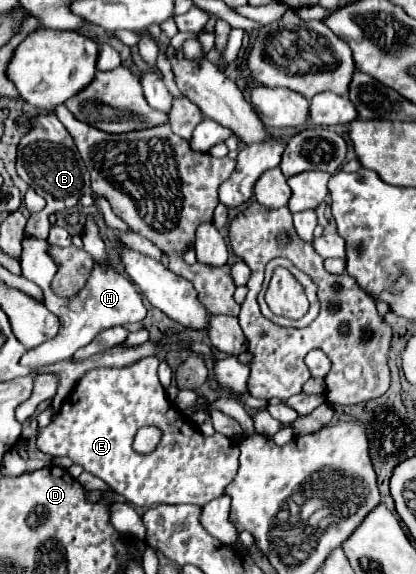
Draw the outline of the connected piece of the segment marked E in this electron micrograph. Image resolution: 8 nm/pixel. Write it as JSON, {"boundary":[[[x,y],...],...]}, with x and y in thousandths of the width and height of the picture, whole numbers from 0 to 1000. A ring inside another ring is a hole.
{"boundary":[[[358,622],[325,636],[310,636],[305,643],[228,643],[219,650],[204,650],[147,706],[147,713],[127,723],[123,737],[89,751],[89,782],[118,796],[166,796],[180,810],[195,810],[209,824],[262,841],[272,855],[281,855],[329,883],[440,876],[493,880],[498,873],[531,866],[541,848],[560,838],[570,824],[575,779],[555,765],[546,768],[546,761],[531,754],[488,758],[459,730],[421,716],[392,671],[377,660],[377,636],[382,625]],[[349,740],[373,740],[392,751],[382,775],[353,793],[320,782],[325,754]]]}

